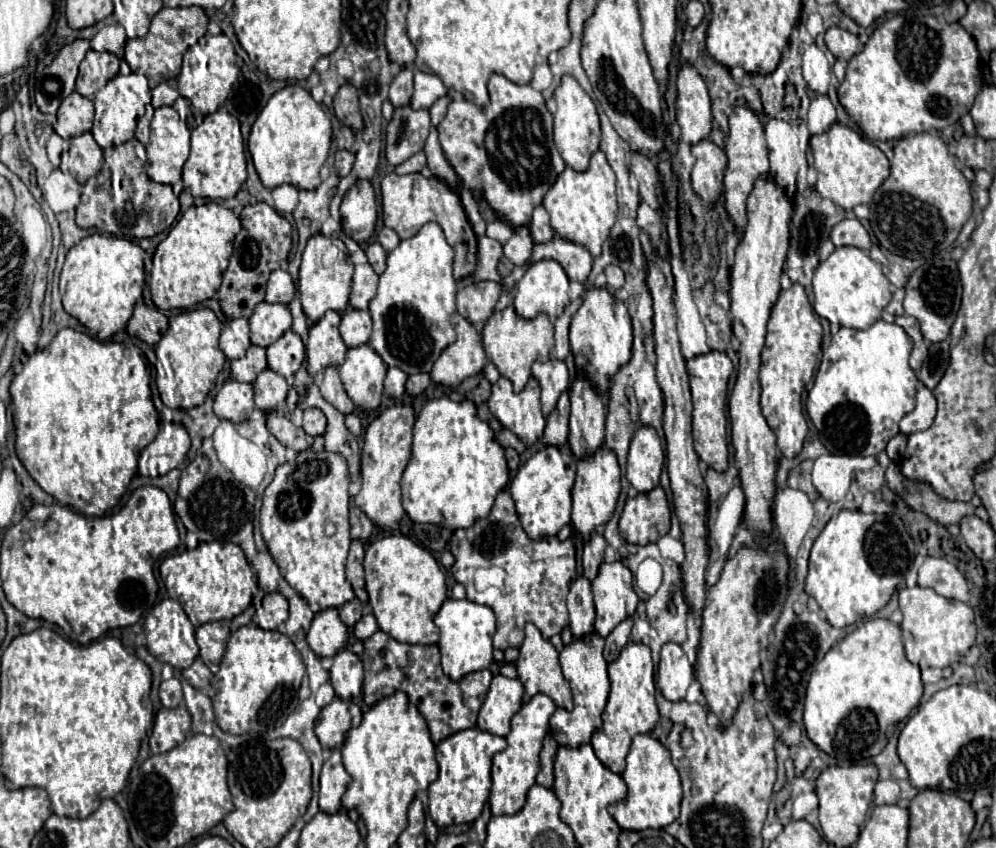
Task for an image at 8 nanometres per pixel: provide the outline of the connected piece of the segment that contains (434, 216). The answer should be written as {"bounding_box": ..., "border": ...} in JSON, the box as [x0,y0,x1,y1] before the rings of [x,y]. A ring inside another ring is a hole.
{"bounding_box":[381,172,477,280],"border":[[[393,172],[393,174],[387,174],[381,182],[381,200],[383,200],[383,222],[385,222],[385,226],[393,228],[399,234],[399,238],[411,238],[413,234],[417,234],[417,230],[425,222],[437,222],[445,232],[447,242],[455,250],[453,276],[459,280],[459,278],[475,274],[475,270],[477,270],[477,236],[467,220],[465,206],[463,206],[459,194],[453,188],[449,188],[443,180],[439,180],[435,176],[425,178],[419,172],[405,174],[405,176],[397,176]]]}

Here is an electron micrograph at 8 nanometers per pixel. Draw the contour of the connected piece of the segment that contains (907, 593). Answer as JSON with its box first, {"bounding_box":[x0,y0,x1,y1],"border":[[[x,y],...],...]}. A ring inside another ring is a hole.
{"bounding_box":[899,586,977,668],"border":[[[915,586],[915,588],[899,590],[899,608],[903,612],[901,630],[903,630],[905,652],[913,664],[923,660],[929,666],[945,668],[961,660],[961,656],[965,656],[967,650],[975,644],[977,626],[975,626],[973,610],[965,602],[947,600],[939,596],[933,588]]]}

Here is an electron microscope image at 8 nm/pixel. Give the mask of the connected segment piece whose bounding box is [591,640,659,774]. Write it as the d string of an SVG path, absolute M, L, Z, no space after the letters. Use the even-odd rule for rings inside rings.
M629 640L625 648L619 652L619 656L609 662L609 680L611 680L611 692L607 706L603 710L603 724L593 732L591 746L597 754L597 758L611 768L613 772L621 774L625 770L625 756L631 746L631 738L635 734L651 732L659 720L659 710L655 702L655 682L653 682L653 660L651 650L645 644L637 644Z

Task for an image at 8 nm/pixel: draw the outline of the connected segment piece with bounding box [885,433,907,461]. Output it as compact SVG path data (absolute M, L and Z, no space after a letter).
M902 433L893 437L886 446L885 451L892 461L896 461L896 459L899 458L901 450L900 445L907 445L907 436Z

